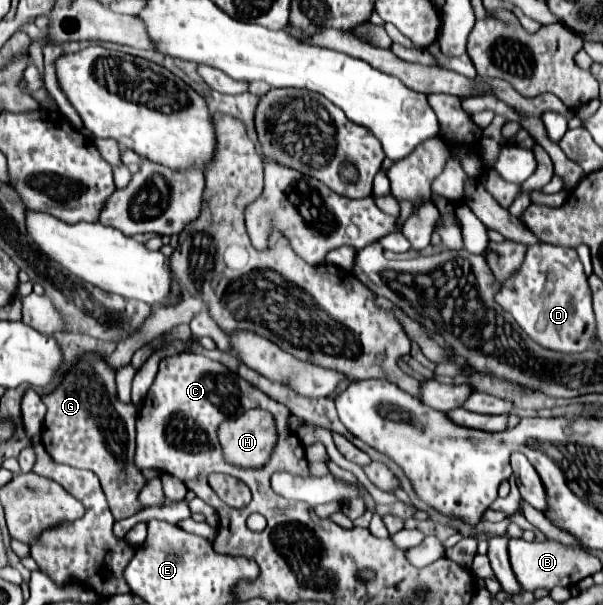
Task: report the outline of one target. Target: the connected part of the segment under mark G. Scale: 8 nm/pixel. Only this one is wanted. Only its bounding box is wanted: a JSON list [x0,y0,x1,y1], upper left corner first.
[41,356,145,520]

